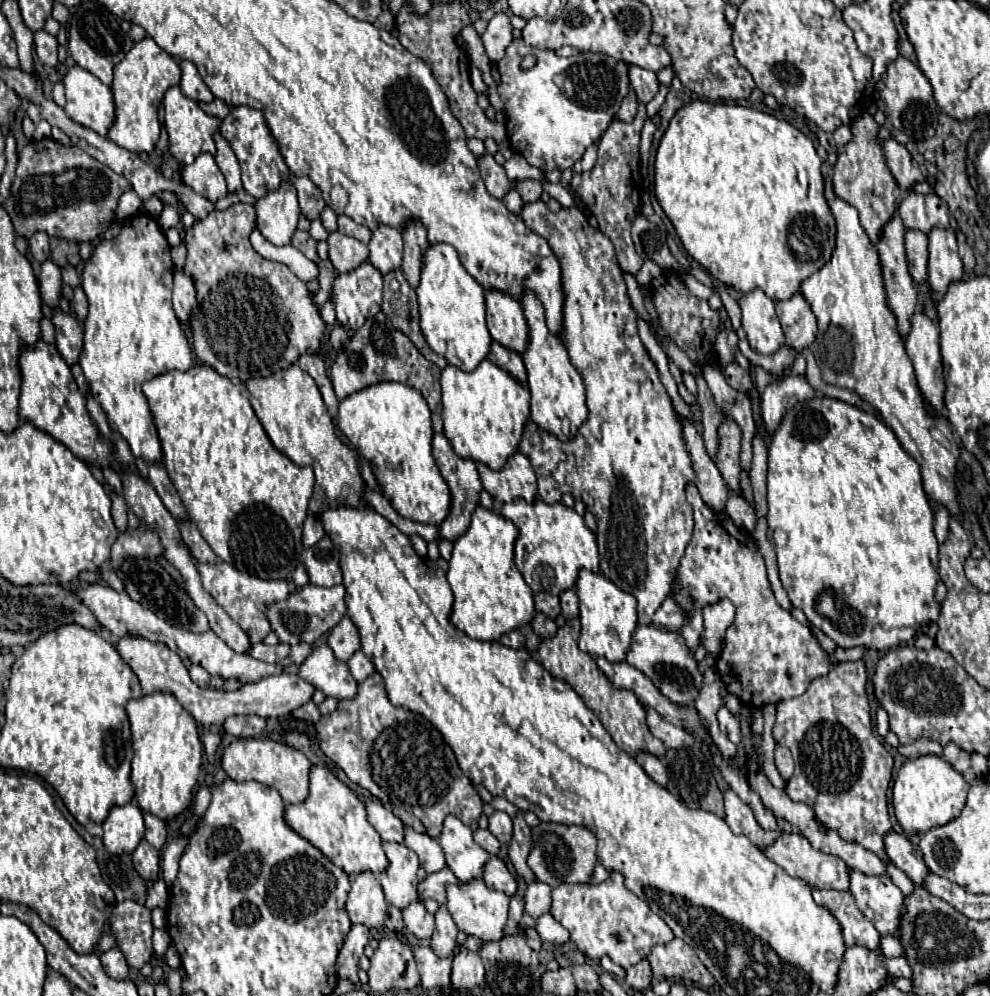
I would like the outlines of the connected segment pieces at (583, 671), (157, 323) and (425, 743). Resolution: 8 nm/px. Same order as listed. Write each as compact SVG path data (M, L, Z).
M574 618L564 628L560 628L554 638L542 640L542 644L538 648L540 664L550 674L554 674L554 678L568 682L574 688L574 692L586 702L586 706L590 710L594 710L598 720L604 724L604 728L610 732L612 740L622 750L626 750L630 756L636 754L638 750L646 750L646 752L650 752L650 754L654 754L658 758L664 758L666 748L664 748L662 740L652 736L652 732L650 732L650 728L646 724L646 708L644 708L644 704L636 698L634 692L612 686L612 682L598 668L594 658L590 654L584 654L584 652L578 650L578 642L576 642L578 636L580 636L580 620Z
M146 212L132 216L108 246L96 246L82 272L82 288L88 296L90 310L84 322L84 350L80 366L90 384L92 396L98 400L108 418L110 428L118 432L128 442L132 454L144 462L160 462L162 450L148 402L142 394L142 384L158 374L170 370L186 372L192 366L192 350L172 308L172 274L174 264L170 258L170 244L158 222Z
M378 672L366 678L358 686L358 694L354 700L340 700L338 708L332 714L322 716L320 722L316 724L316 730L322 752L336 766L340 766L352 782L370 790L370 794L382 802L390 800L392 806L398 808L404 806L404 810L412 812L426 826L428 836L432 838L440 836L442 822L448 814L458 816L472 830L478 828L478 818L482 814L482 800L474 790L474 786L470 784L470 780L462 774L452 748L446 744L442 734L420 714L390 704L384 688L384 678Z

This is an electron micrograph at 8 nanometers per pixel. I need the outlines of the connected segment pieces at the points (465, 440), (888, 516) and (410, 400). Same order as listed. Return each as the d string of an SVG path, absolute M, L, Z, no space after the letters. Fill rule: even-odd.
M482 360L476 370L464 372L446 366L442 384L442 420L444 436L462 458L484 462L488 468L502 468L506 458L518 450L524 424L530 418L530 392L504 368Z
M804 400L798 402L792 410L786 412L784 420L780 422L778 430L772 434L768 444L768 538L772 540L774 530L782 528L788 534L786 546L774 546L778 556L778 572L780 580L794 604L800 608L806 618L820 628L826 636L830 636L840 648L854 648L854 646L868 646L872 650L888 650L902 642L914 640L922 624L938 620L938 604L934 602L934 588L938 584L936 564L938 564L938 542L932 530L932 508L928 504L922 476L914 458L910 458L902 446L898 446L898 438L894 432L872 414L848 406L840 400ZM816 418L822 418L824 426L816 424Z
M402 382L366 386L338 404L338 430L368 460L394 510L414 522L440 526L450 512L450 488L432 456L432 422L424 396Z

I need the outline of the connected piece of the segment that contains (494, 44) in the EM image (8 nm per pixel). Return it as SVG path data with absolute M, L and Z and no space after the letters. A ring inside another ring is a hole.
M498 12L492 16L492 20L488 22L486 32L482 34L482 42L486 46L486 54L492 62L498 62L498 58L502 58L506 46L512 42L512 24L510 24L510 16L504 12Z

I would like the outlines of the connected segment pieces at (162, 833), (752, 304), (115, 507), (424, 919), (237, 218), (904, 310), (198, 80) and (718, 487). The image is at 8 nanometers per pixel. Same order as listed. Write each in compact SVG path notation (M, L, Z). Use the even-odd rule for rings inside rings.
M144 814L144 822L146 822L146 834L144 834L146 842L156 850L162 850L162 846L166 844L166 824L154 818L152 814Z
M756 288L740 298L740 310L742 328L752 350L758 354L774 354L784 344L784 334L774 310L774 302Z
M104 484L108 494L112 496L112 518L114 518L114 524L118 530L126 530L126 520L128 520L128 514L126 514L126 502L122 496L116 496L110 492L108 484Z
M412 902L404 912L404 922L408 932L420 940L428 940L434 932L434 914L430 914L422 902Z
M234 204L224 212L214 210L204 220L198 220L194 228L186 230L184 238L188 246L184 270L194 274L200 304L198 316L190 320L194 354L202 364L212 366L218 374L230 378L232 382L272 376L296 364L302 354L318 354L326 330L326 324L322 322L318 310L312 304L312 298L308 296L306 284L298 280L296 274L288 270L288 266L258 256L250 246L248 236L254 228L254 216L256 212L252 204Z
M898 214L884 226L882 238L876 244L878 254L880 254L880 264L882 264L882 278L884 278L884 288L886 288L886 300L888 300L888 308L892 310L896 322L898 322L898 332L902 338L906 338L910 334L910 318L916 312L918 306L918 290L906 270L906 256L904 256L904 226L902 220L898 218Z
M180 62L180 68L182 68L182 80L180 80L180 88L182 92L196 100L196 102L212 102L214 96L212 92L208 90L208 86L204 84L202 76L198 74L196 66L192 62Z
M684 422L684 440L686 440L686 448L690 452L690 458L694 462L694 472L696 472L696 488L704 500L706 506L710 506L714 512L722 512L724 504L726 504L726 482L720 476L720 470L716 468L716 464L710 460L710 456L706 454L704 442L702 442L702 434L698 428L694 428L692 424Z

